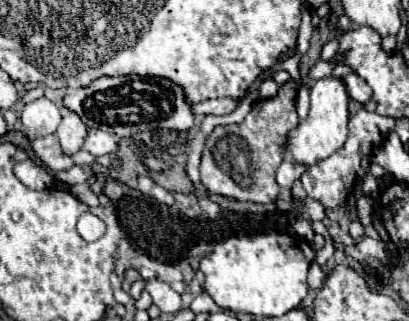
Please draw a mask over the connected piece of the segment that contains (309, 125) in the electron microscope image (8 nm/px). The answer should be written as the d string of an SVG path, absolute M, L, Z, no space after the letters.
M322 78L310 88L310 112L306 120L300 120L296 128L292 128L286 134L284 150L292 156L294 164L312 166L324 158L328 158L332 152L336 152L348 136L348 94L344 88L344 82L340 78Z

